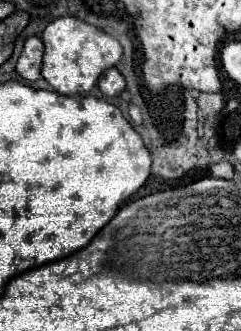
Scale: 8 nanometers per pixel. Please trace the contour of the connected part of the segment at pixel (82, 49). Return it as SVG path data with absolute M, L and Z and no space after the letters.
M62 16L46 26L42 32L44 42L44 58L42 58L42 78L60 94L74 96L90 92L100 74L118 64L122 58L122 46L116 38L108 36L106 32L98 30L84 20L74 16Z

